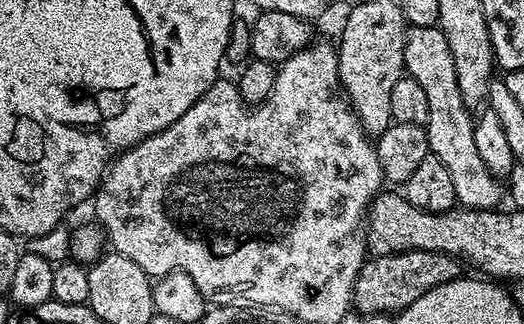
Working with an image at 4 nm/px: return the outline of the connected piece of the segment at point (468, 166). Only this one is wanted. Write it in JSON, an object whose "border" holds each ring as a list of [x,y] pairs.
{"border":[[[410,26],[403,52],[403,67],[406,76],[417,79],[429,99],[429,119],[425,126],[427,147],[430,156],[445,163],[445,171],[453,178],[455,200],[464,209],[499,209],[505,201],[505,185],[494,177],[481,160],[481,151],[473,139],[475,122],[472,112],[463,103],[461,87],[457,87],[457,67],[453,67],[453,55],[443,30],[429,27]]]}

